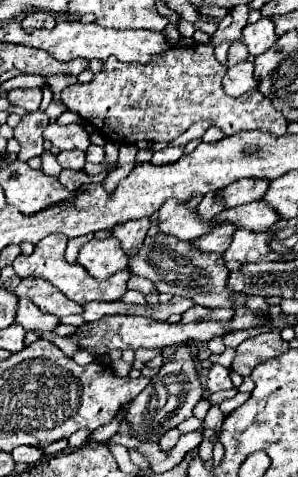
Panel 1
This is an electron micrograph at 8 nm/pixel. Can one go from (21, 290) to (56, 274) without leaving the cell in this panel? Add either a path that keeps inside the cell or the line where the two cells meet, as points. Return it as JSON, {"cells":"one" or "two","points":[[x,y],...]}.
{"cells":"two","points":[[28,278],[41,277],[64,293],[68,299],[81,304]]}

